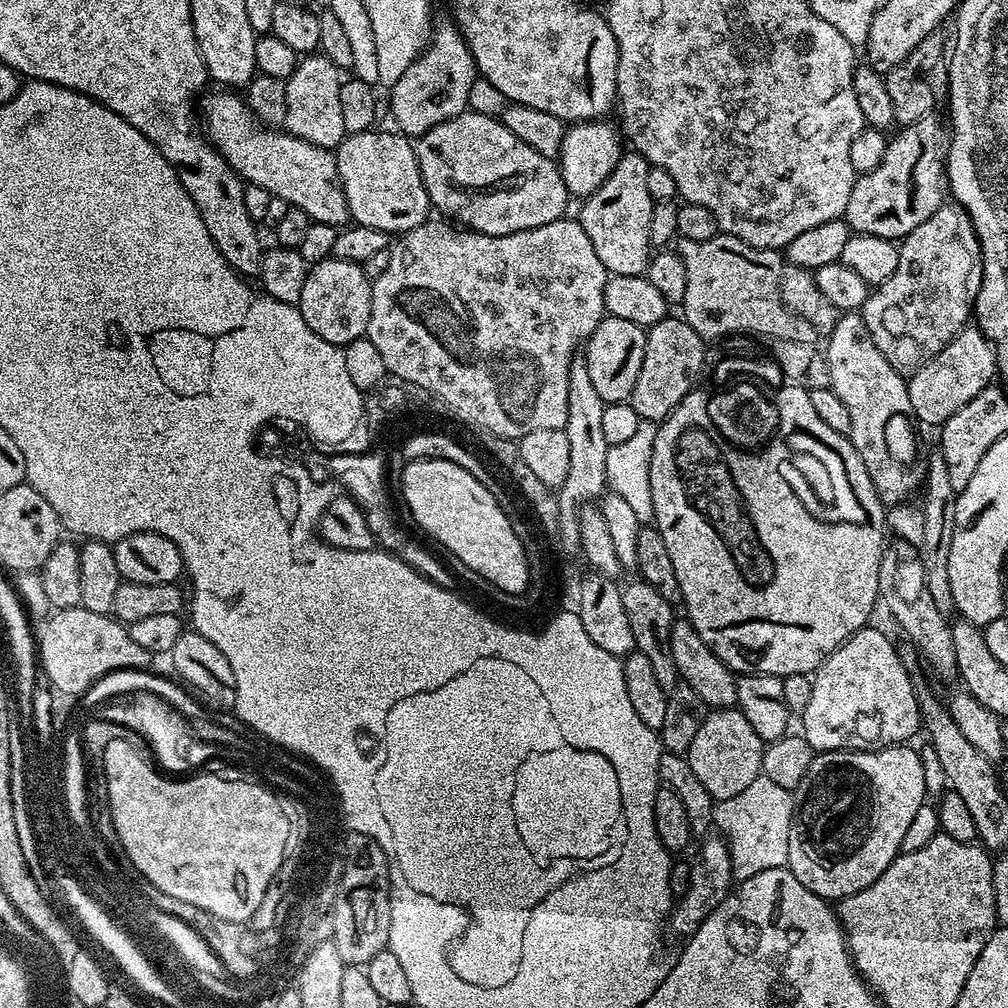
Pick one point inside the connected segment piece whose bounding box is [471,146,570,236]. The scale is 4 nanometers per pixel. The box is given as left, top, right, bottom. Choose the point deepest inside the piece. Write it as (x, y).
(542, 196)

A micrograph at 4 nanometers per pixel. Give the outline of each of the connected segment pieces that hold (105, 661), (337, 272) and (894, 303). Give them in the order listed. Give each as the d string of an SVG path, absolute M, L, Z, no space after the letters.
M82 607L61 608L53 611L51 615L43 621L44 633L38 636L38 664L48 675L48 680L60 692L65 692L68 696L79 697L89 687L103 676L118 672L124 669L144 670L149 667L148 663L154 660L153 653L142 650L134 638L130 638L127 627L111 615L99 616L94 614L94 610L86 610Z
M329 258L309 267L298 307L302 318L306 318L306 326L310 326L318 338L343 346L367 333L371 301L372 281L363 273L361 265Z
M945 202L942 206L938 206L938 210L934 210L934 214L930 214L930 218L926 218L926 222L922 222L922 226L918 226L918 230L914 230L909 236L899 241L898 247L900 250L898 267L894 269L894 274L890 274L890 278L886 278L886 282L875 285L874 290L869 291L862 309L862 315L866 322L866 330L870 330L870 338L874 338L874 346L878 346L878 350L882 350L886 362L890 362L890 366L894 366L896 372L911 374L917 372L926 362L930 362L936 357L969 323L970 313L974 308L974 298L979 294L984 281L984 255L980 253L980 243L976 237L972 220L968 217L968 211L955 202Z

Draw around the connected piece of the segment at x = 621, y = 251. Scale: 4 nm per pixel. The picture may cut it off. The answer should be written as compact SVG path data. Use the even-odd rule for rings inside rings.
M628 150L621 155L618 166L583 201L578 213L582 230L598 254L598 262L609 274L614 276L638 276L647 269L650 259L650 214L654 201L650 198L650 189L646 186L646 174L649 162L645 156L635 150Z

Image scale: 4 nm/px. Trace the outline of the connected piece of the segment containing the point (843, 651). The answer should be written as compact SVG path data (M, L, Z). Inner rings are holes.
M865 626L855 632L834 654L827 656L812 676L810 703L802 714L803 738L817 752L874 752L894 744L911 741L911 736L921 731L922 717L918 710L912 680L900 661L897 645L888 641L884 632Z

